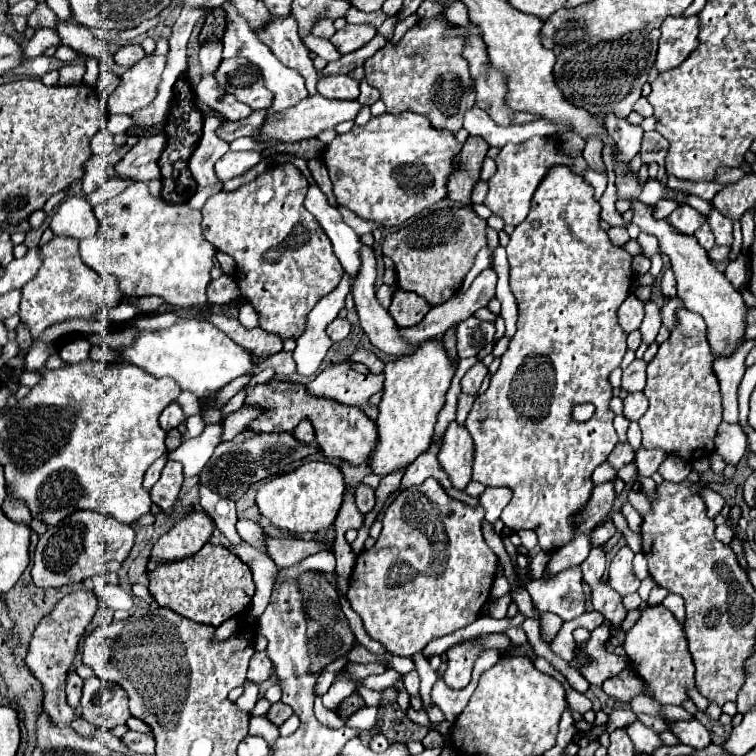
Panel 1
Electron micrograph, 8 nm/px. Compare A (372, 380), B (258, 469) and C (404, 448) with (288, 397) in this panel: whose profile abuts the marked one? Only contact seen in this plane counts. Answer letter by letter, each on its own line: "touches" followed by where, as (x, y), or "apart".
A: touches (330, 398)
B: touches (268, 432)
C: touches (376, 438)

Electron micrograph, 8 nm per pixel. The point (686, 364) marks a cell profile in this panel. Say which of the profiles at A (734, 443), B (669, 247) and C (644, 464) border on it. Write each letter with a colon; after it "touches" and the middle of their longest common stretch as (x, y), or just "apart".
A: touches (715, 435)
B: touches (705, 328)
C: touches (655, 447)

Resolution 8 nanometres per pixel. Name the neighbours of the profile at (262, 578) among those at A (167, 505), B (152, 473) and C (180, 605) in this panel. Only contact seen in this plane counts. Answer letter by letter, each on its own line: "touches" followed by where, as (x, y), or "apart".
A: apart
B: apart
C: touches (248, 567)

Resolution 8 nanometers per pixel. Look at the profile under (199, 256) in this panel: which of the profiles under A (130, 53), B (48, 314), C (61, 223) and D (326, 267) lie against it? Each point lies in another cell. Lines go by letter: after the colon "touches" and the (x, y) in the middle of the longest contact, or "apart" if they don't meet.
A: apart
B: touches (98, 272)
C: touches (97, 225)
D: touches (204, 236)

